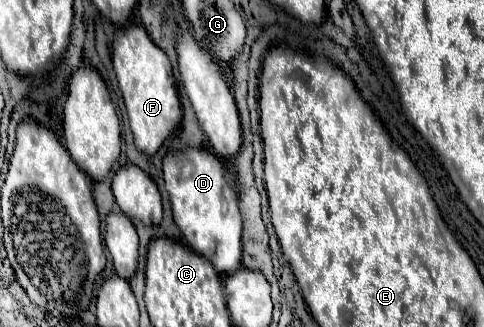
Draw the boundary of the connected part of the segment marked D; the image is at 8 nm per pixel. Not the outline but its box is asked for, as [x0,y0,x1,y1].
[162,148,244,272]

